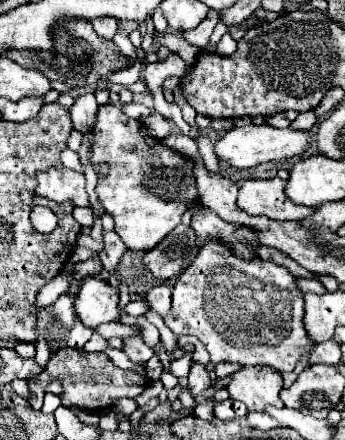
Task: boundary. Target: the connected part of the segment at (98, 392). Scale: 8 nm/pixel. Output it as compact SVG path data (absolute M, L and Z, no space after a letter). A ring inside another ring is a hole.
M59 349L57 353L51 355L45 371L39 375L35 383L29 385L31 389L31 407L41 409L45 387L57 379L63 385L63 393L59 395L61 403L65 407L79 407L85 411L95 411L101 413L113 405L115 399L121 397L137 397L149 387L149 379L141 377L137 371L125 371L119 369L105 353L83 353L79 349Z

